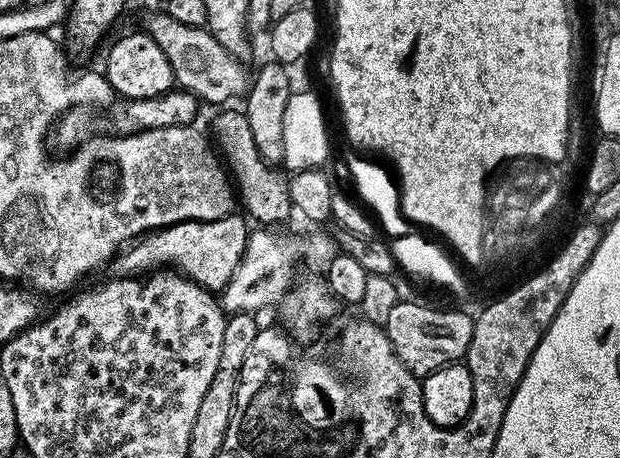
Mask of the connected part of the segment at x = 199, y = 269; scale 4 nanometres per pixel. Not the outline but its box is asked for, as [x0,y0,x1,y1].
[113,213,251,293]

